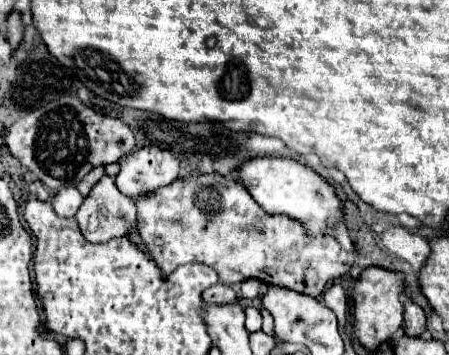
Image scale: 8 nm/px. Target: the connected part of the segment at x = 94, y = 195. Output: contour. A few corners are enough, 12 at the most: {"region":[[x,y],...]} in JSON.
{"region":[[109,175],[75,219],[91,243],[133,233],[137,207]]}

